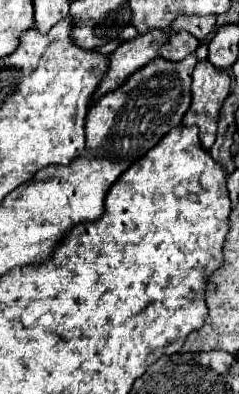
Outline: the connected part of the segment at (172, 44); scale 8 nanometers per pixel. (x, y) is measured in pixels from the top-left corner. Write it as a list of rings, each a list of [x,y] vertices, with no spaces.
[[[170,30],[170,42],[160,50],[158,56],[164,56],[166,60],[182,60],[188,54],[192,54],[199,46],[199,41],[189,32],[172,32]]]

